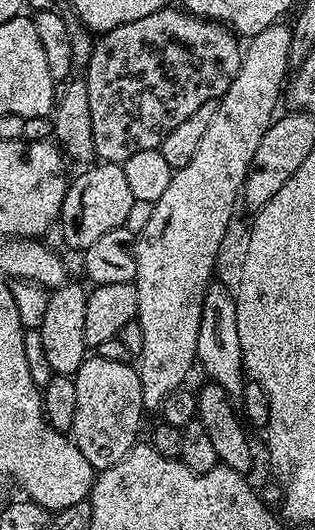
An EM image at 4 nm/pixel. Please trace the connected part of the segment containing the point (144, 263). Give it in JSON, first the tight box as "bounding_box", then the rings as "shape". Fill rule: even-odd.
{"bounding_box":[135,23,291,410],"shape":[[[277,23],[258,31],[258,35],[247,38],[242,49],[240,66],[230,83],[230,87],[216,101],[216,110],[210,124],[202,134],[190,163],[175,170],[166,186],[162,199],[152,202],[152,214],[146,227],[135,234],[136,280],[138,291],[138,311],[136,316],[142,327],[142,351],[139,354],[138,372],[142,383],[142,399],[145,410],[159,410],[164,401],[173,396],[185,384],[184,381],[197,364],[198,327],[202,319],[204,293],[213,284],[212,268],[216,265],[216,256],[220,253],[220,244],[228,233],[228,224],[232,221],[232,208],[241,200],[244,180],[256,160],[258,143],[262,135],[271,127],[277,116],[276,104],[282,101],[282,92],[286,87],[286,76],[290,66],[291,28],[287,24]]]}

